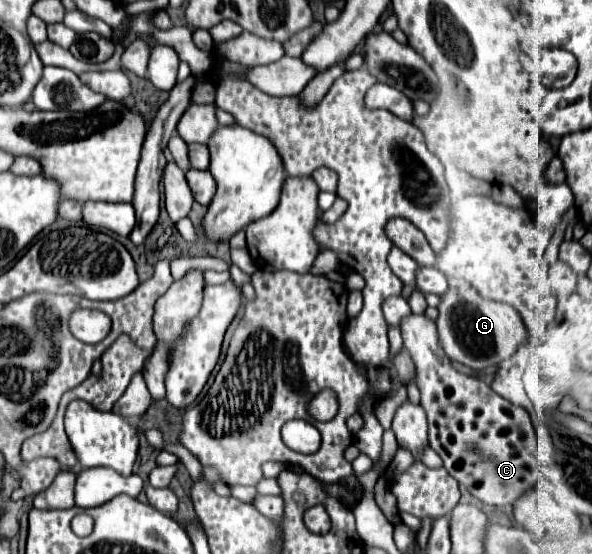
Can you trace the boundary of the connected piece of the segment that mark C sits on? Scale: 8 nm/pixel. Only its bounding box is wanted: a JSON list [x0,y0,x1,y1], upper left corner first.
[400,313,540,507]

